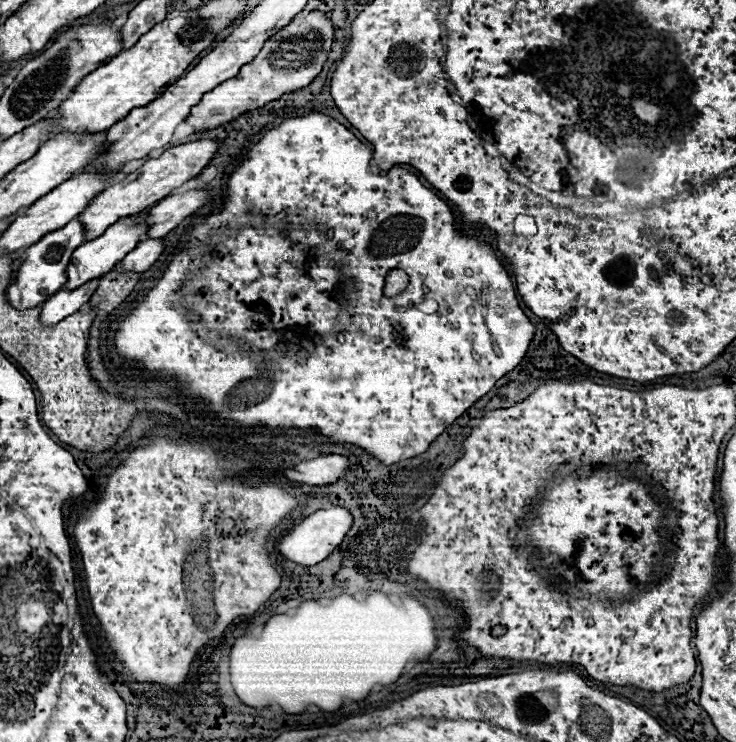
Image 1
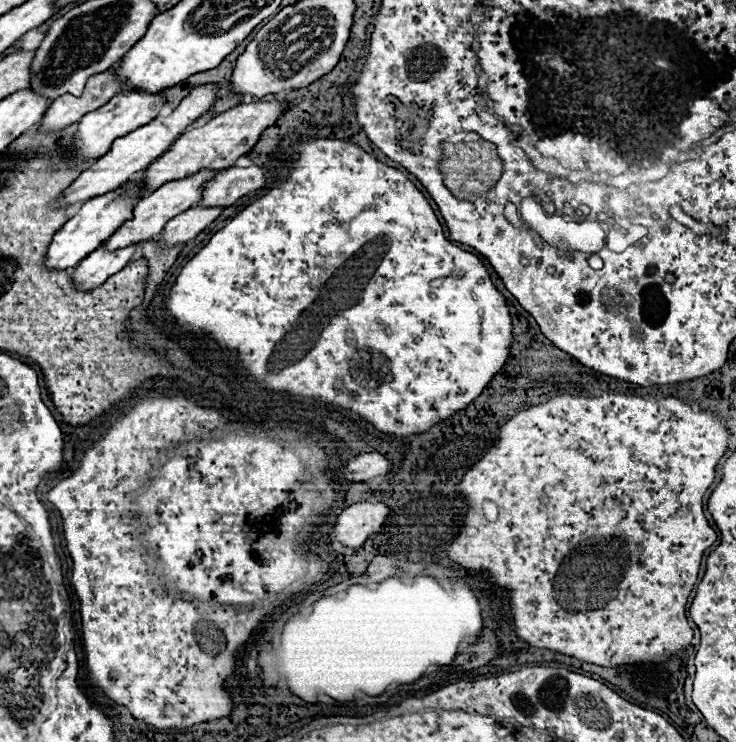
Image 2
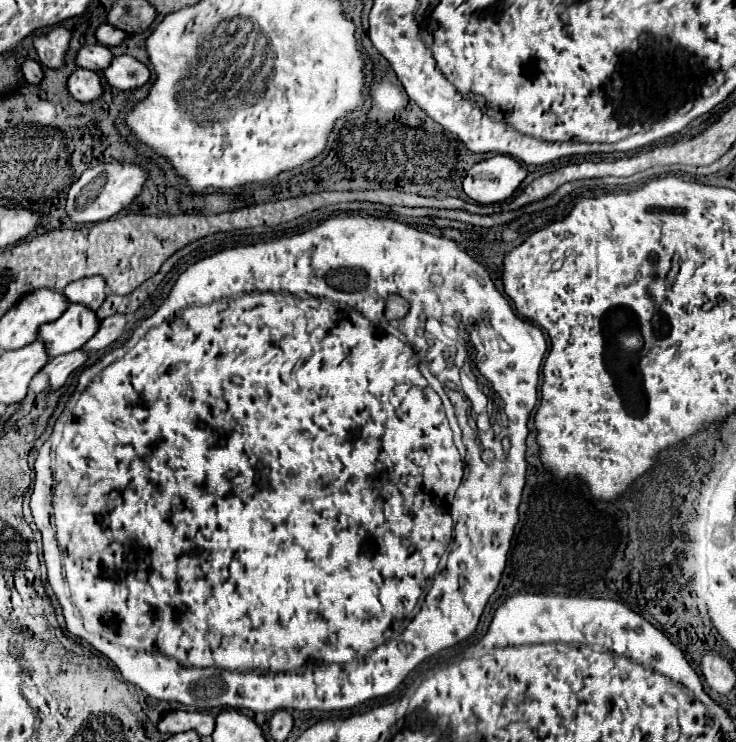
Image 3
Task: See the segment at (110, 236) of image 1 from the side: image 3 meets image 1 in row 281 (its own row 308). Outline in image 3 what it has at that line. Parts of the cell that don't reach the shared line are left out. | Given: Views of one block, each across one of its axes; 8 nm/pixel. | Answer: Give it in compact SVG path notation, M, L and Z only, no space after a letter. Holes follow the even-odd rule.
M70 304L58 320L40 326L40 340L48 344L48 356L54 358L82 348L94 336L98 324L94 310L84 304Z

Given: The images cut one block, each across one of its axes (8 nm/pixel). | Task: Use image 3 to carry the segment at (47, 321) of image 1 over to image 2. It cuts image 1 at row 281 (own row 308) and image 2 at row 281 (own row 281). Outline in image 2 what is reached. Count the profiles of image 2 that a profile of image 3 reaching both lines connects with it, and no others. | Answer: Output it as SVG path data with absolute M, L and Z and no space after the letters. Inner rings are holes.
M140 244L120 250L108 250L106 246L100 246L98 250L90 252L74 270L76 286L80 286L82 290L92 290L94 286L100 286L104 278L120 272L132 260L138 246Z

